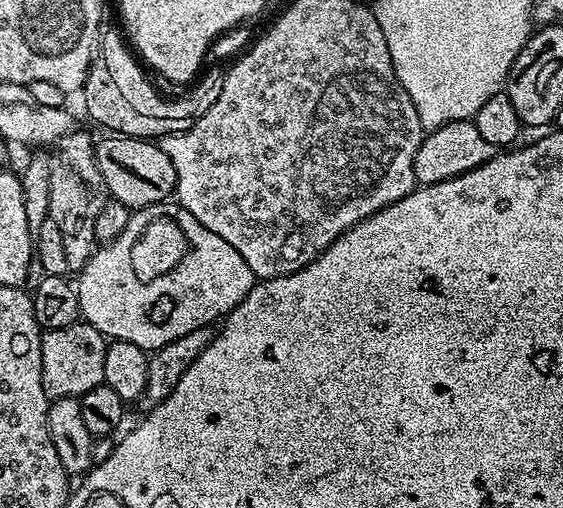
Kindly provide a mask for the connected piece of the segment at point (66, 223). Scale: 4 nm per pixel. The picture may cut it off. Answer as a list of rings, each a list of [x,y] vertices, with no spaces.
[[[73,130],[61,140],[56,141],[54,151],[56,151],[56,160],[60,163],[60,174],[58,170],[58,178],[53,179],[50,186],[48,219],[54,221],[58,226],[58,231],[62,233],[62,243],[66,249],[66,262],[69,269],[79,270],[86,266],[86,262],[92,257],[98,244],[94,234],[94,222],[106,202],[104,179],[96,165],[96,144],[90,133]]]

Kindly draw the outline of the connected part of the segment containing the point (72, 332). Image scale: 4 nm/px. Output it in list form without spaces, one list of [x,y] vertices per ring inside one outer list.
[[[77,322],[65,328],[47,329],[40,337],[42,346],[42,386],[52,400],[82,397],[104,383],[106,350],[109,341],[94,326]]]

